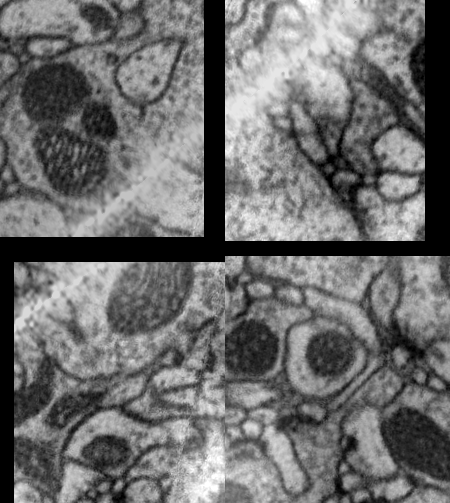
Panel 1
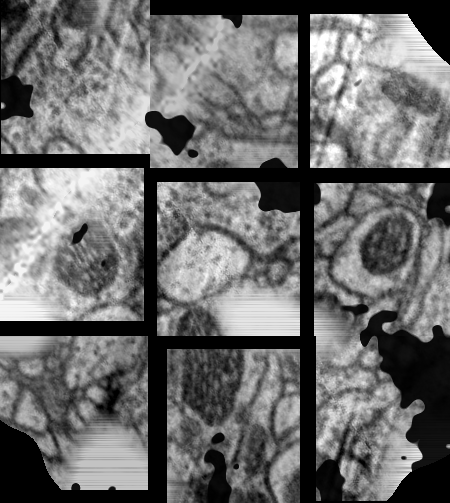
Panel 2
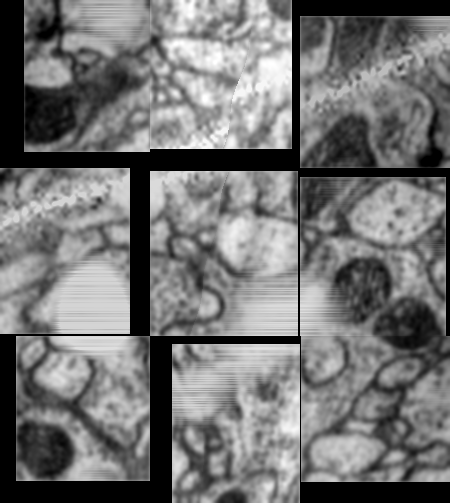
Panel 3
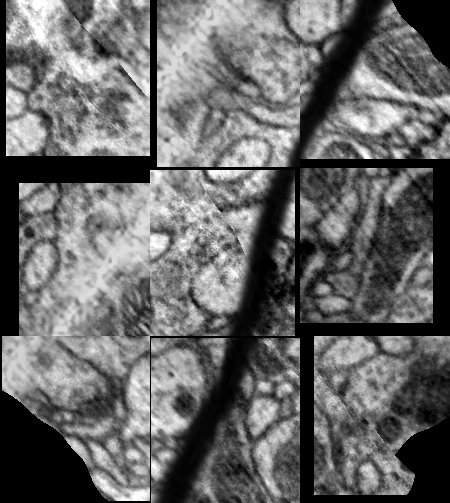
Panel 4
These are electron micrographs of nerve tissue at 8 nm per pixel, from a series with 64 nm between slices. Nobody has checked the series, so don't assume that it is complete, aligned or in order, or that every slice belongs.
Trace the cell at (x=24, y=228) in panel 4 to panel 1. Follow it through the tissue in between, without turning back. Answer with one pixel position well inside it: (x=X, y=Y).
(x=130, y=23)

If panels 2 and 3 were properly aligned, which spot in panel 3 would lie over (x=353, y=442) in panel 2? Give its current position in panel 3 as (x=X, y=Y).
(x=232, y=31)

